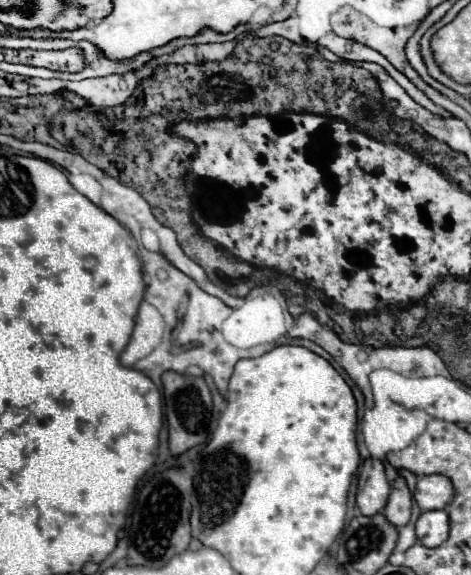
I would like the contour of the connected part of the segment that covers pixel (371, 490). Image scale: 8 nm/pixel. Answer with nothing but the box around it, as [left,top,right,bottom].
[356,459,390,515]

